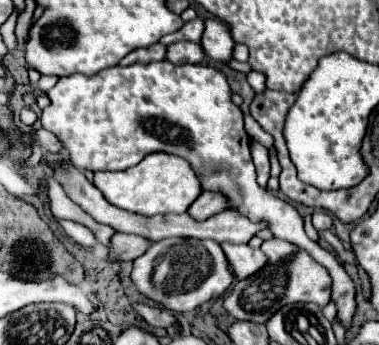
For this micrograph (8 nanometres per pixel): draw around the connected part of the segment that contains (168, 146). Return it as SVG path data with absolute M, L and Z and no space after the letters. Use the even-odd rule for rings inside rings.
M167 60L151 64L131 64L131 66L113 66L101 70L95 76L73 74L59 78L59 82L47 92L51 104L41 114L41 124L45 130L53 132L63 144L63 150L69 154L71 162L81 170L125 170L141 162L151 152L167 152L185 158L201 182L203 192L219 192L229 200L229 208L247 216L251 222L265 222L275 238L293 242L295 246L307 250L319 264L323 264L333 278L333 300L337 302L337 318L351 328L351 318L355 312L355 286L349 274L339 266L335 256L321 248L317 242L309 240L303 230L301 214L285 200L273 196L265 186L259 186L255 180L255 166L249 154L249 134L243 128L243 112L231 102L231 90L225 76L215 66L201 64L183 64L175 66Z

